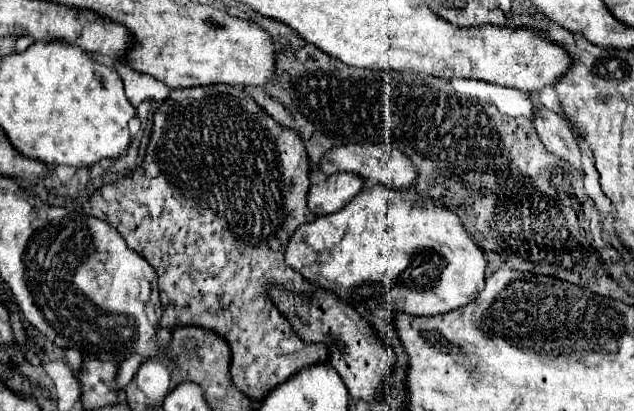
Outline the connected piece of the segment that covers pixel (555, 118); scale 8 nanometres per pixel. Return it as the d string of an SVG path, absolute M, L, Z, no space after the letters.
M539 108L533 114L533 126L545 144L545 148L559 158L567 160L571 166L583 172L581 168L581 150L579 142L567 124L567 118L561 112L553 112L549 108Z

